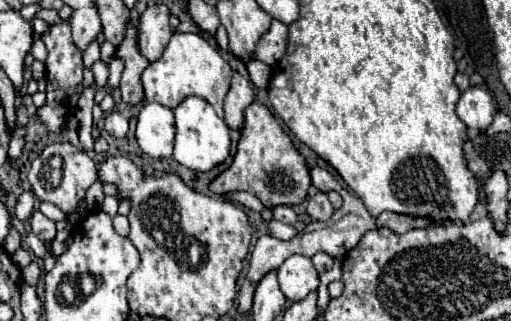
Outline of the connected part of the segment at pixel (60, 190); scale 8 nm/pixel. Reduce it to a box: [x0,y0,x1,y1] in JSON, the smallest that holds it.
[27,143,97,213]

